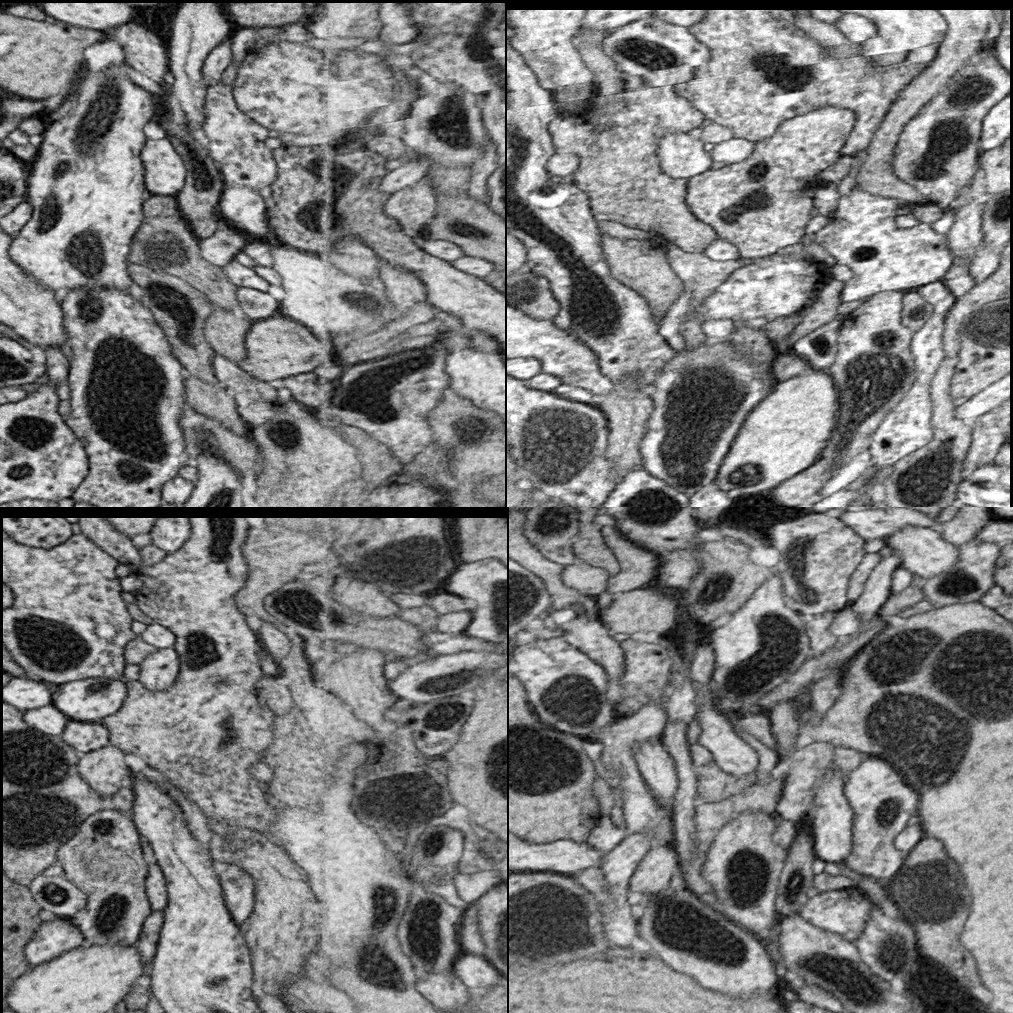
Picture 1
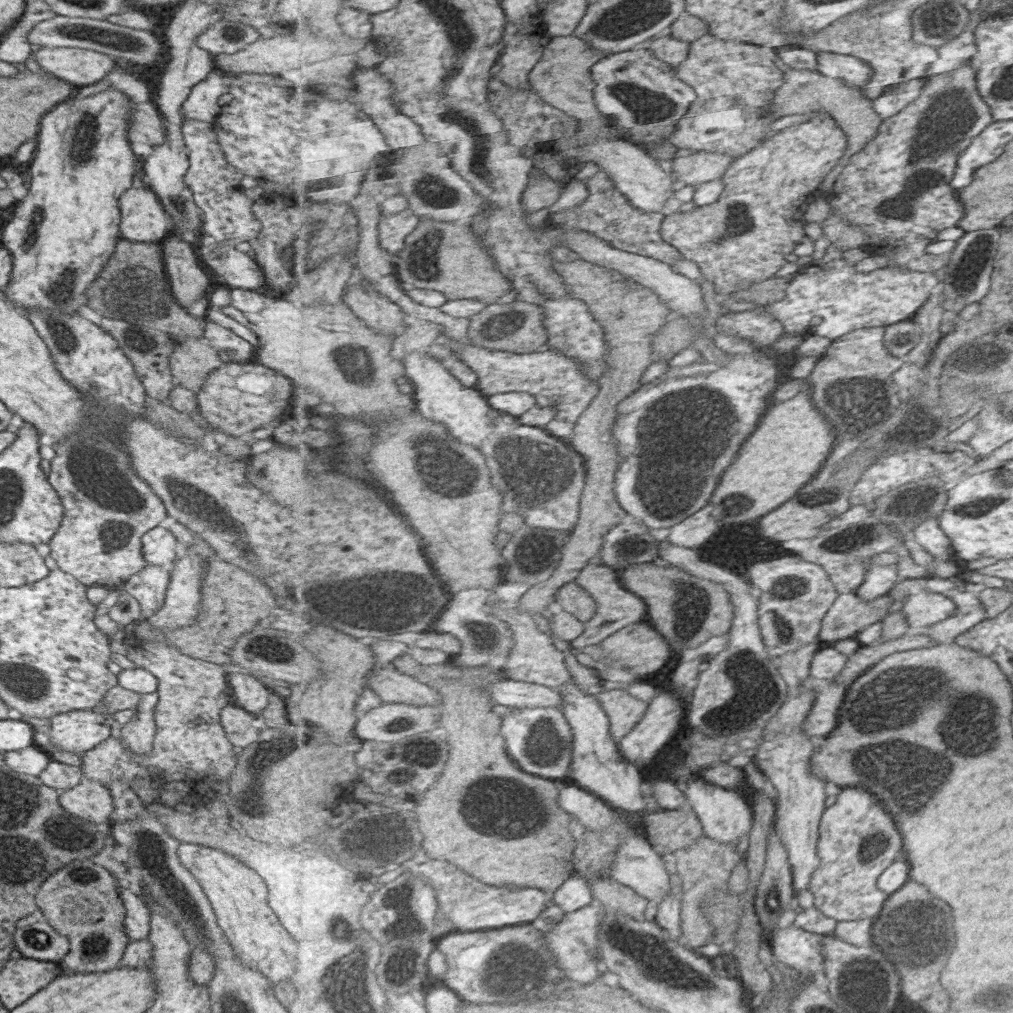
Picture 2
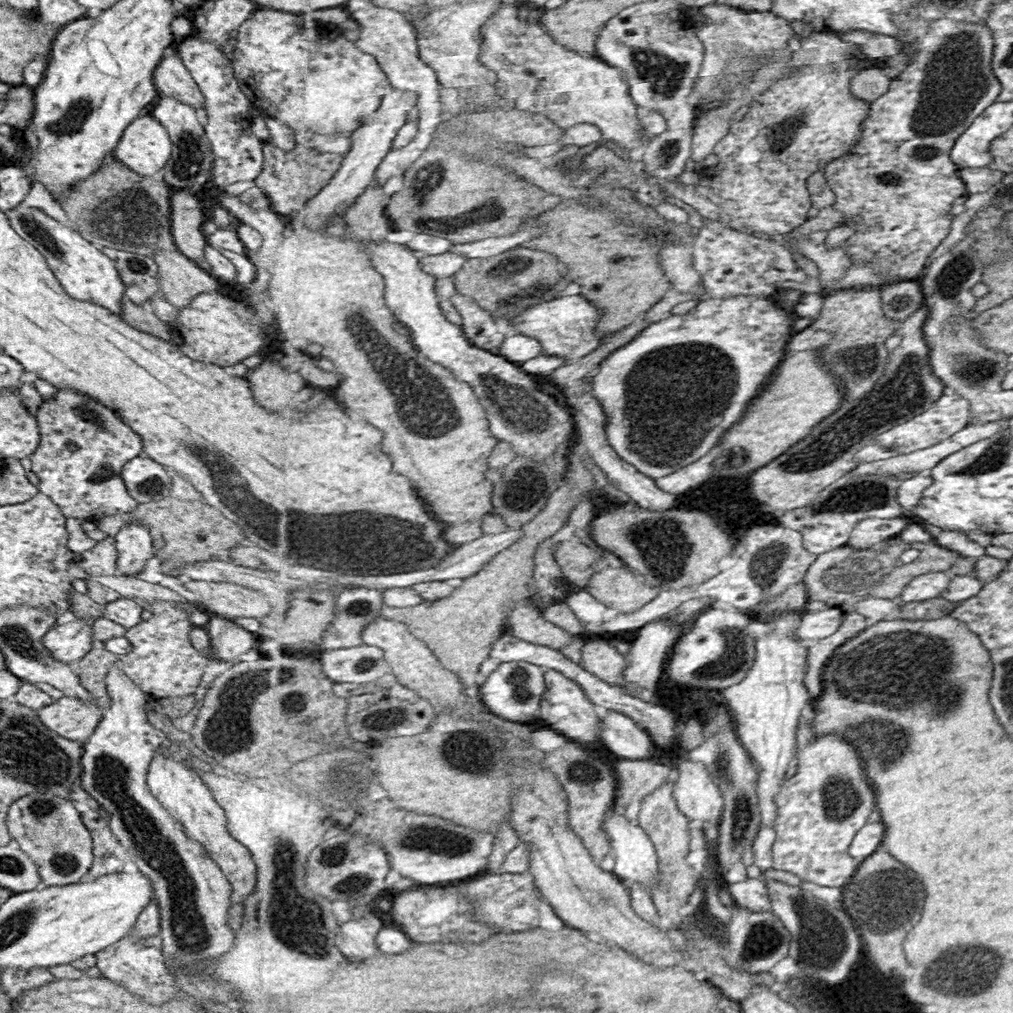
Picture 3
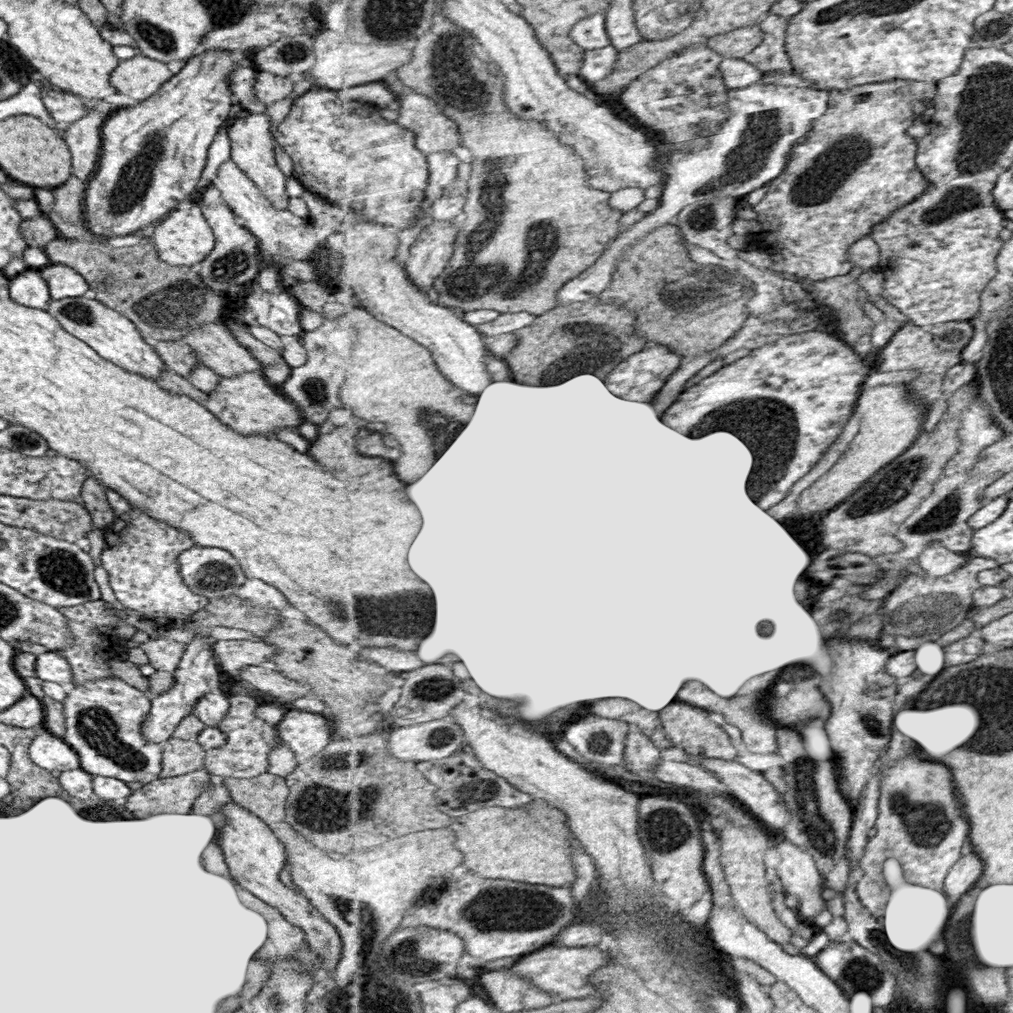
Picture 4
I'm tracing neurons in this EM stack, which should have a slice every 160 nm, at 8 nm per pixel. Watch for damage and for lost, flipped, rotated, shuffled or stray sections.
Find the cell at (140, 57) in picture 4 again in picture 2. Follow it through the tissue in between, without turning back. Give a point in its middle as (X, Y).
(78, 67)

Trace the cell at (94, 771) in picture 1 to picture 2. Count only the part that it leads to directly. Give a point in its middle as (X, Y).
(91, 802)

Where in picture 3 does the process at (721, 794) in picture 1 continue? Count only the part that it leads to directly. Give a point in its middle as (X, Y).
(638, 779)

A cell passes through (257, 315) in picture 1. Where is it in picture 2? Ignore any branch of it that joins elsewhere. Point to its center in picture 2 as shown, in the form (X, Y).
(232, 348)

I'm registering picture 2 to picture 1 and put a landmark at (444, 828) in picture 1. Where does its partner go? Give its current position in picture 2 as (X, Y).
(421, 868)

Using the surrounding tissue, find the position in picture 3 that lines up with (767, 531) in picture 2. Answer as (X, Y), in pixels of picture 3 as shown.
(751, 494)

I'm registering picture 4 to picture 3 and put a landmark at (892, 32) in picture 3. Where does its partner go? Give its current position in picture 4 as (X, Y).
(927, 74)

